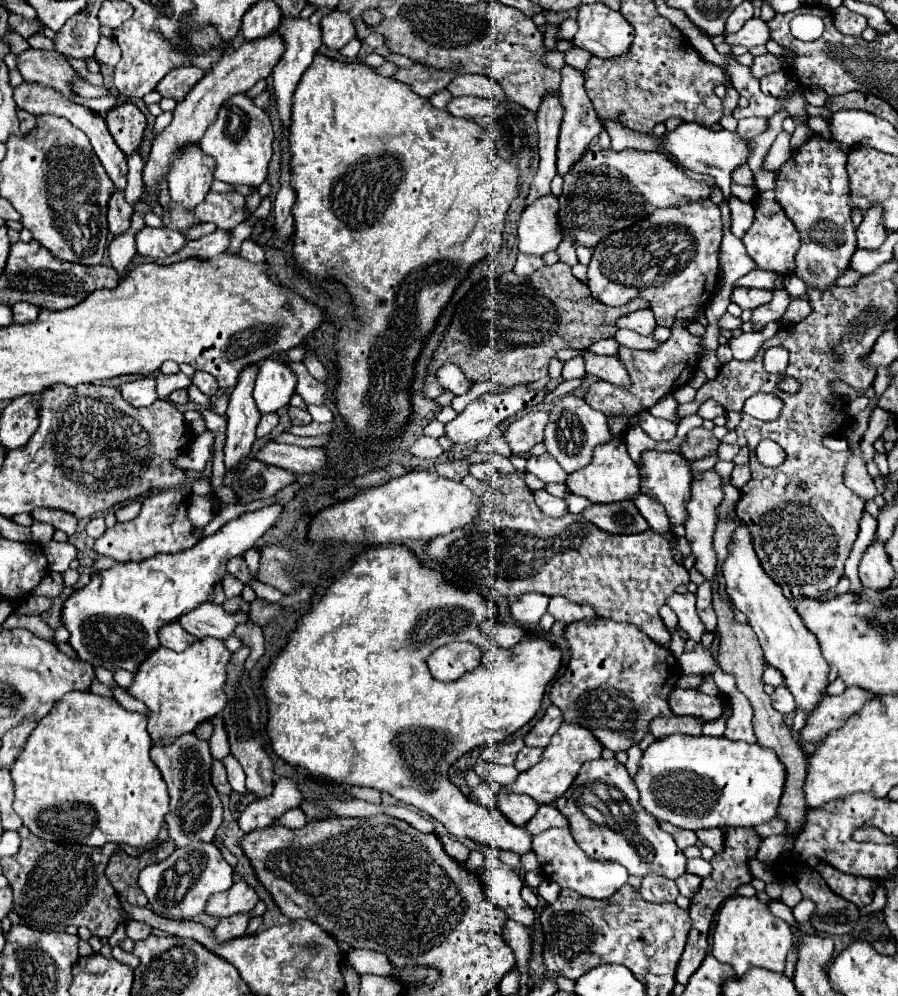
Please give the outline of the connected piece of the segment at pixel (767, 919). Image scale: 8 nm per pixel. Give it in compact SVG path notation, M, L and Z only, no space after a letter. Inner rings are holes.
M756 896L728 898L718 910L714 934L712 934L712 956L718 962L730 964L738 978L742 978L750 968L764 968L782 974L786 954L792 948L792 930L784 920L772 916L768 906Z

